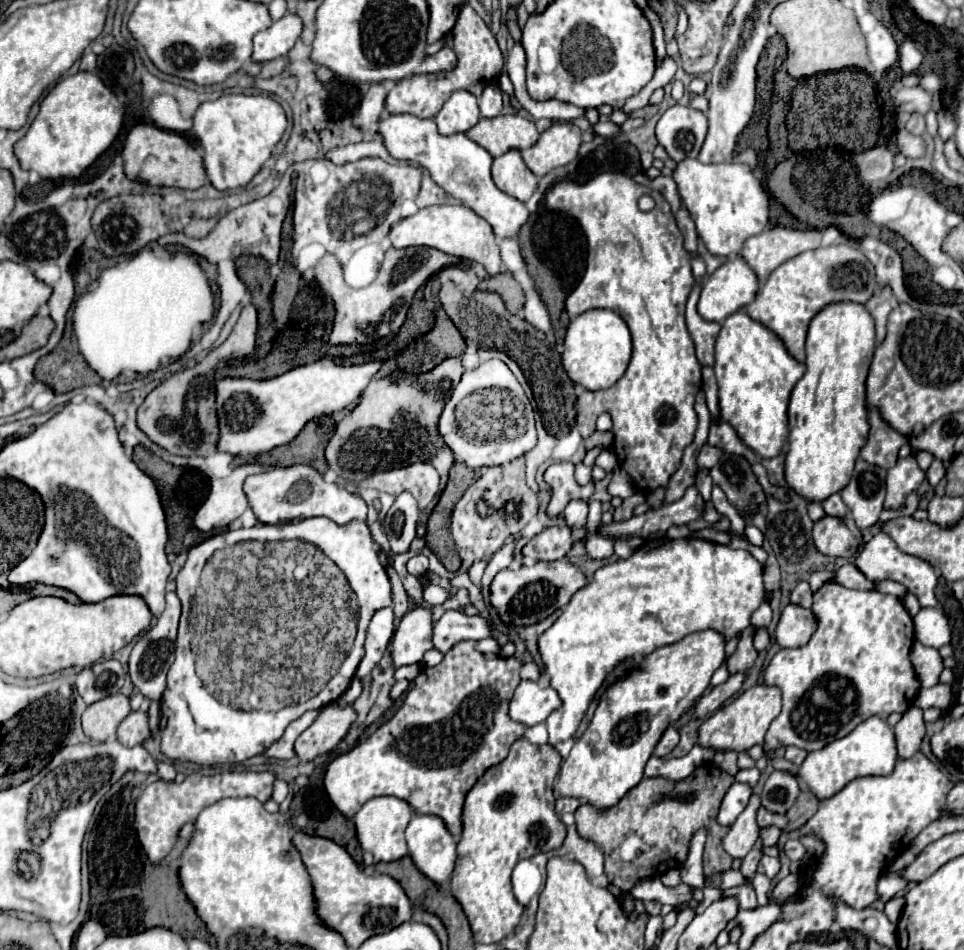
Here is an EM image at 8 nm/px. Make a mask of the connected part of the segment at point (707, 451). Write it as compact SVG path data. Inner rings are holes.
M708 443L704 444L697 456L698 470L712 468L718 463L722 454L723 452L720 449L710 446Z

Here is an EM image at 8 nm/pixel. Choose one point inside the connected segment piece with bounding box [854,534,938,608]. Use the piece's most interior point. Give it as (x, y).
(880, 559)

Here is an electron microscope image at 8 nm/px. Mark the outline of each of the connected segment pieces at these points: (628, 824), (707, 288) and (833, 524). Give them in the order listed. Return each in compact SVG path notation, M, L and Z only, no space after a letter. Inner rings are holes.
M708 762L698 766L688 778L678 782L678 790L674 790L676 782L668 778L642 778L638 786L634 786L616 806L600 810L588 802L584 802L576 812L576 826L582 838L592 840L602 848L606 858L606 878L612 886L620 890L630 890L638 880L652 878L654 874L662 876L666 870L680 868L686 860L690 836L700 828L708 828L708 840L704 848L704 876L712 876L714 872L728 870L732 866L732 856L724 850L722 840L728 834L728 826L720 826L716 822L718 806L732 784L732 776L720 770L716 764ZM628 836L640 836L646 844L646 850L632 862L624 862L620 858L620 844Z
M734 256L730 260L726 260L710 278L706 278L702 292L700 292L700 302L698 302L698 312L704 320L710 322L722 322L726 316L730 316L732 312L748 306L758 290L758 276L752 272L752 268L748 266L748 262L740 256Z
M824 516L814 524L812 538L816 548L826 556L850 558L862 540L860 530L846 516Z

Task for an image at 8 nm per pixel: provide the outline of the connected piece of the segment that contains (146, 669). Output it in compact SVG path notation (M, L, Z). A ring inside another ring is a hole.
M176 592L166 594L166 610L158 618L158 622L140 636L136 646L132 648L130 654L130 678L134 686L148 698L148 700L160 700L162 692L166 688L166 672L170 662L174 660L174 642L176 642L176 632L178 632L178 620L180 620L180 600Z

